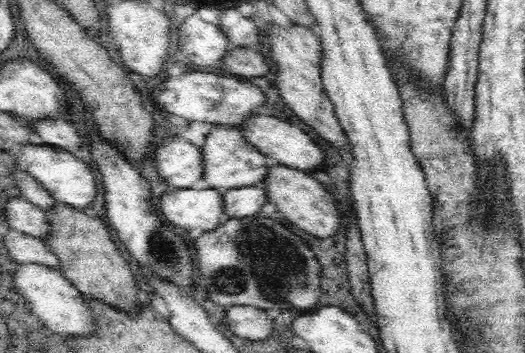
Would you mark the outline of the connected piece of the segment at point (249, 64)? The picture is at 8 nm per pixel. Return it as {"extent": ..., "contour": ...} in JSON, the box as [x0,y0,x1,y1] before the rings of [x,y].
{"extent":[220,47,268,78],"contour":[[[255,47],[228,49],[222,57],[220,68],[243,78],[260,77],[268,73],[268,63]]]}

